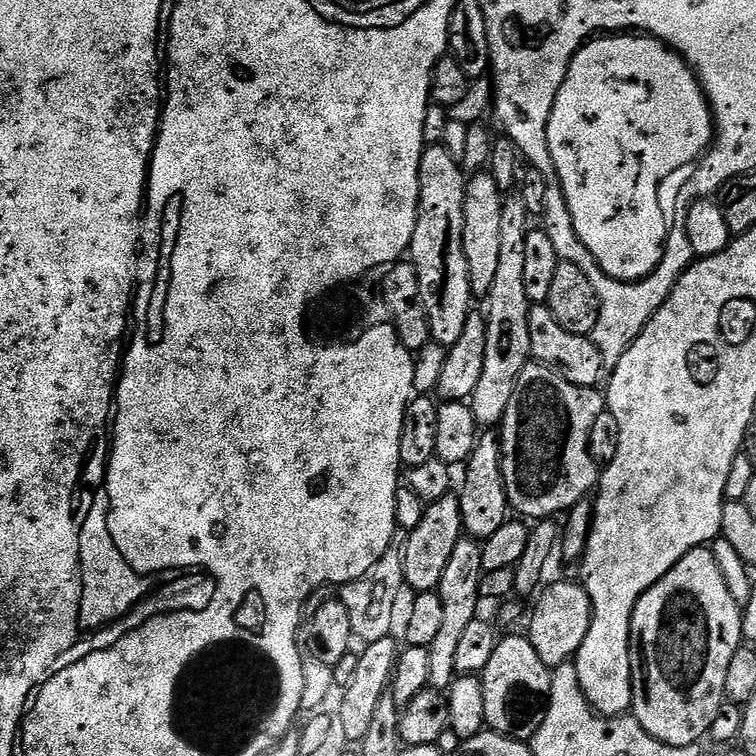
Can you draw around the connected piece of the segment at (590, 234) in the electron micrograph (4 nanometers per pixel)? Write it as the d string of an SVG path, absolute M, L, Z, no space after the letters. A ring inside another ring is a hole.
M604 34L592 38L584 47L576 51L576 57L570 62L566 78L558 90L558 98L554 98L554 110L548 119L548 145L550 154L554 156L554 166L558 170L560 185L564 187L564 195L568 198L570 218L574 218L574 230L578 238L594 254L601 270L607 276L631 277L632 267L641 268L641 273L656 271L658 262L664 257L664 244L668 241L669 217L664 216L664 204L660 201L660 183L671 172L680 172L687 164L695 165L698 158L712 147L714 139L714 117L712 105L708 103L700 79L696 77L690 65L681 58L679 52L668 47L660 40L647 34Z

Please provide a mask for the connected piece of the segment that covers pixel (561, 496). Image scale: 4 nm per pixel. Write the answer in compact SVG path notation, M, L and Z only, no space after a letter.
M530 362L518 374L514 386L514 398L499 425L500 449L502 450L502 474L508 495L508 503L513 513L539 522L559 517L583 501L598 484L598 463L591 454L591 430L598 416L606 411L606 396L599 387L579 388L561 376L555 368L539 362Z

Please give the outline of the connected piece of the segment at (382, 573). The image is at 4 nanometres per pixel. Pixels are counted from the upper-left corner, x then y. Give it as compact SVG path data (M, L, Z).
M397 530L392 536L392 547L374 562L374 566L362 578L343 585L339 589L338 598L345 604L350 614L352 635L357 641L364 640L365 645L378 642L382 638L392 636L392 619L396 616L396 599L400 591L405 591L404 583L404 550L408 541L408 532Z

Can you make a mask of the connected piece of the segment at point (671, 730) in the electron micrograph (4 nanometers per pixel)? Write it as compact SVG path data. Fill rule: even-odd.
M705 546L695 548L687 552L664 577L634 606L634 618L632 619L632 707L631 715L635 716L636 721L647 730L658 742L669 744L675 748L690 748L699 745L703 736L707 737L712 731L714 718L718 718L718 710L726 703L726 674L729 673L730 662L734 659L735 652L742 647L744 631L742 630L742 618L744 613L742 605L736 601L734 594L726 586L726 578L722 578L722 570L718 568L718 562L714 558L711 547Z

